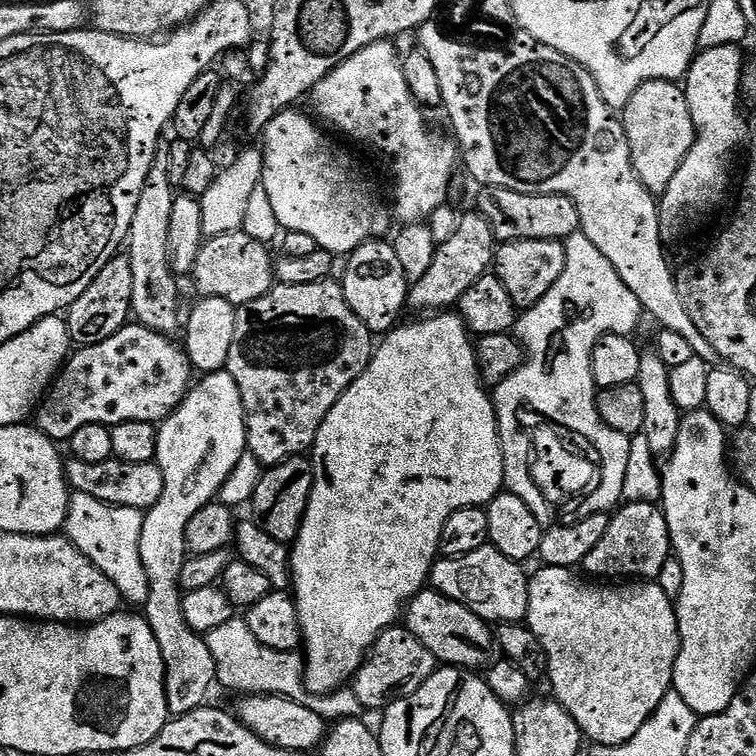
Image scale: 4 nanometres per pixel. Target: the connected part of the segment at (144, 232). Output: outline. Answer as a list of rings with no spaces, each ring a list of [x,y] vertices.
[[[161,146],[156,151],[156,157],[150,166],[150,174],[142,186],[142,194],[138,194],[138,210],[134,210],[134,222],[128,231],[126,255],[130,262],[132,273],[134,274],[131,315],[150,330],[165,334],[176,334],[182,328],[182,312],[180,316],[180,288],[176,285],[179,284],[178,277],[172,272],[172,267],[170,266],[169,239],[170,213],[174,210],[174,202],[176,201],[178,192],[170,182],[169,170],[170,150],[167,146]]]

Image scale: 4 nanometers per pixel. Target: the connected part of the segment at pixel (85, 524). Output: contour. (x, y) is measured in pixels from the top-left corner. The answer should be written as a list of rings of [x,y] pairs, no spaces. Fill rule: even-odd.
[[[78,491],[72,492],[72,506],[68,514],[68,520],[64,523],[63,531],[68,537],[68,541],[114,586],[118,586],[121,597],[132,604],[147,605],[148,602],[148,579],[146,570],[142,570],[142,554],[140,553],[140,543],[142,542],[142,522],[144,512],[138,508],[127,508],[126,506],[114,506],[94,498],[90,494],[82,494]]]

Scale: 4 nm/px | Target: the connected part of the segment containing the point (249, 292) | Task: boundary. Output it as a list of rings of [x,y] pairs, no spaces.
[[[243,230],[207,237],[200,247],[191,279],[196,279],[196,288],[201,297],[226,298],[226,302],[237,306],[249,304],[254,302],[254,298],[265,296],[277,283],[274,256],[268,251],[269,245],[250,238],[250,234]]]

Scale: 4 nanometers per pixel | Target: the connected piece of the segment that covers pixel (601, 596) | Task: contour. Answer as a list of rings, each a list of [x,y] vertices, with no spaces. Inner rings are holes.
[[[547,566],[537,567],[537,572],[531,573],[528,581],[528,619],[526,621],[528,629],[535,634],[538,642],[548,655],[548,674],[547,683],[552,683],[555,699],[562,707],[568,711],[578,722],[581,733],[585,737],[589,736],[592,744],[605,744],[613,748],[619,744],[625,744],[654,714],[654,710],[662,702],[662,698],[673,687],[672,675],[676,659],[680,653],[680,631],[678,630],[678,618],[676,617],[676,605],[665,592],[660,589],[659,583],[656,582],[624,582],[619,586],[605,586],[600,582],[588,582],[592,584],[583,584],[576,577],[577,573],[571,568],[550,568]]]

